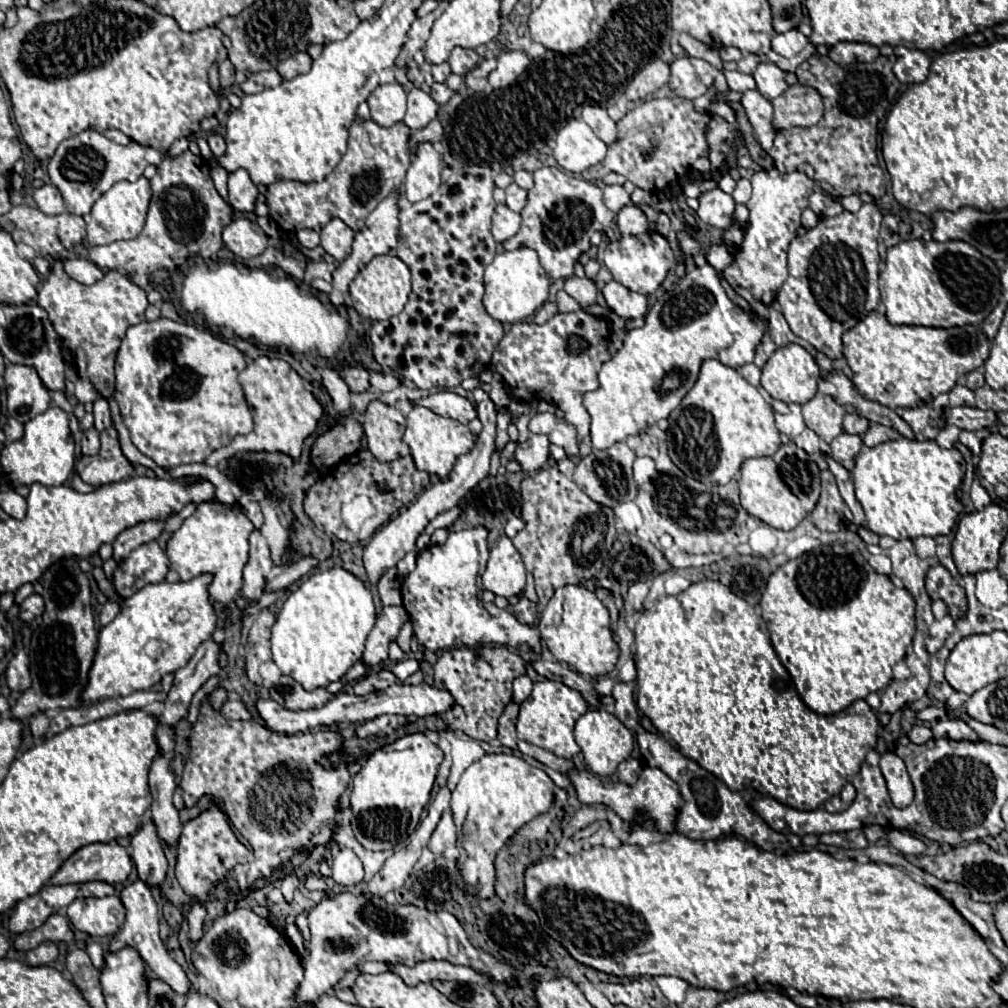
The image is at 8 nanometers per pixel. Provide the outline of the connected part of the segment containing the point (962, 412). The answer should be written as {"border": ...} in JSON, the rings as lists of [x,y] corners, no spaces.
{"border":[[[947,407],[943,409],[943,415],[947,419],[947,425],[955,425],[959,429],[967,429],[967,431],[975,431],[975,429],[983,429],[983,427],[993,427],[999,419],[995,411],[983,411],[977,407]]]}

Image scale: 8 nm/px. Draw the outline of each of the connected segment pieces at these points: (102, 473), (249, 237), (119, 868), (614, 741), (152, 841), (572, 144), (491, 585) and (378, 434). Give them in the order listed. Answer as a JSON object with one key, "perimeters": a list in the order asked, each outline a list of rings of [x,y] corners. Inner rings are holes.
{"perimeters":[[[[113,425],[101,431],[101,453],[83,455],[75,465],[75,471],[93,487],[123,481],[133,475],[133,463],[123,455],[119,435]]],[[[237,217],[223,229],[223,245],[237,257],[251,259],[265,251],[267,235],[255,221]]],[[[91,843],[77,849],[49,879],[51,885],[107,881],[123,883],[131,873],[133,861],[125,847],[117,843]]],[[[591,709],[577,719],[575,741],[581,747],[585,765],[595,775],[601,775],[601,777],[613,775],[617,771],[617,765],[625,761],[633,751],[633,733],[625,725],[621,725],[621,721],[615,715],[607,713],[605,709]]],[[[145,821],[131,839],[131,857],[137,865],[139,877],[149,885],[165,881],[167,859],[161,847],[161,839],[153,821]]],[[[573,119],[557,133],[553,157],[563,169],[579,175],[587,167],[603,161],[605,151],[607,145],[591,131],[591,127],[581,119]]],[[[501,537],[499,543],[489,551],[487,569],[483,573],[483,589],[493,591],[501,597],[521,595],[525,585],[525,565],[519,551],[513,547],[509,537]]],[[[371,401],[363,417],[367,447],[379,461],[395,461],[409,455],[409,445],[403,441],[405,417],[383,401]]]]}

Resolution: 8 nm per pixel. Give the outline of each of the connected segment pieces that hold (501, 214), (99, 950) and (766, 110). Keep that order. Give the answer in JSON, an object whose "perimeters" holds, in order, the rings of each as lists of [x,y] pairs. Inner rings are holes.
{"perimeters":[[[[497,205],[495,213],[493,213],[493,221],[491,221],[491,233],[495,237],[495,241],[505,241],[509,237],[513,237],[517,233],[521,225],[521,217],[519,213],[511,211],[505,205]]],[[[93,941],[93,943],[89,943],[89,945],[85,947],[85,951],[89,953],[89,957],[91,957],[93,965],[95,965],[97,969],[101,969],[101,967],[103,967],[103,955],[105,955],[105,949],[103,949],[103,945]]],[[[743,91],[741,105],[759,137],[761,147],[769,151],[773,147],[773,137],[775,137],[775,129],[769,125],[769,117],[773,117],[771,103],[759,91]]]]}

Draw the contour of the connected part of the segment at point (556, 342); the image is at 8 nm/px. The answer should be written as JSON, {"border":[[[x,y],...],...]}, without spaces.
{"border":[[[585,311],[575,313],[557,313],[547,323],[537,325],[529,321],[513,323],[511,329],[505,333],[505,337],[499,341],[495,353],[493,353],[493,365],[501,373],[509,395],[519,401],[529,399],[545,399],[555,403],[564,413],[564,419],[577,429],[577,437],[583,439],[589,435],[589,415],[585,413],[585,407],[581,405],[581,397],[587,391],[597,389],[597,371],[601,369],[603,361],[607,361],[611,355],[607,353],[607,335],[609,325],[605,319],[595,317]]]}

